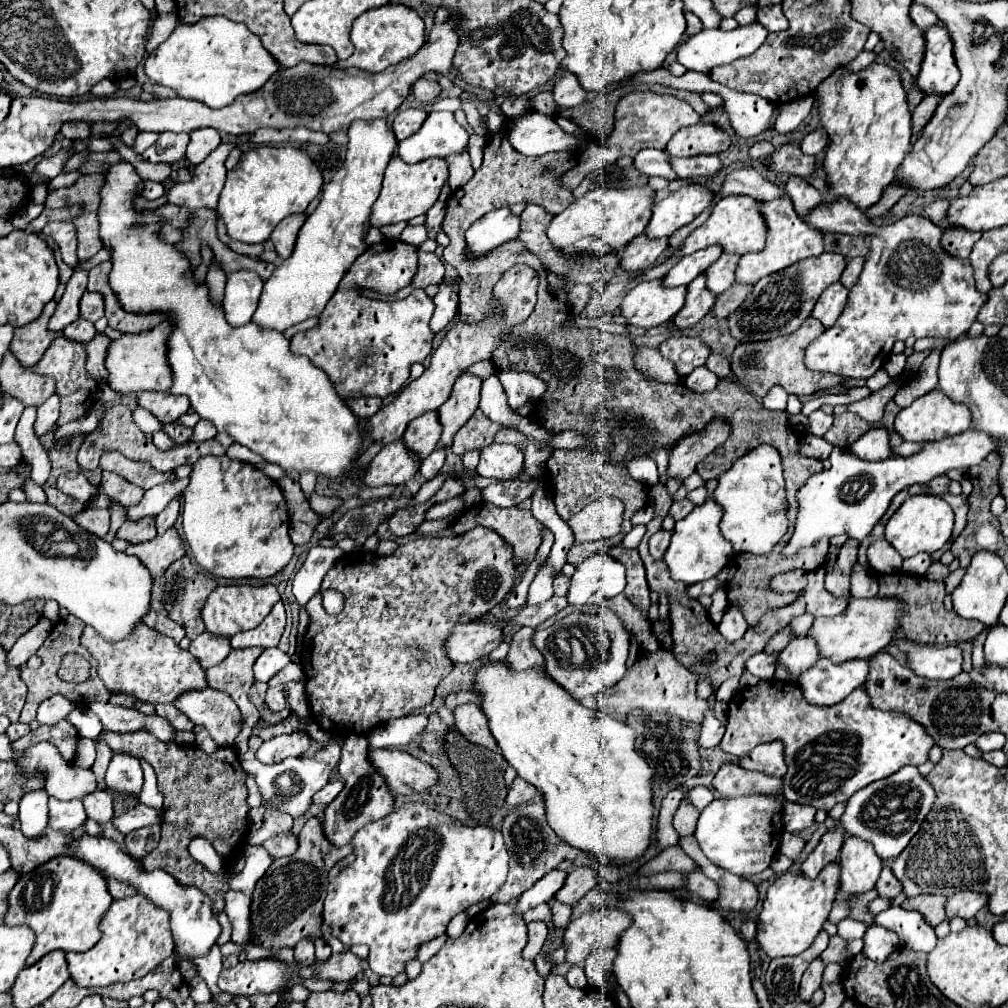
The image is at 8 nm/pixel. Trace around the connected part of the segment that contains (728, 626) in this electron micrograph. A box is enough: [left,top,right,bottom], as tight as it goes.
[718,606,748,643]

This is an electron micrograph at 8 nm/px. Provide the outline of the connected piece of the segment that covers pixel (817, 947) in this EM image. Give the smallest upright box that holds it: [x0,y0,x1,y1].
[766,931,828,1005]

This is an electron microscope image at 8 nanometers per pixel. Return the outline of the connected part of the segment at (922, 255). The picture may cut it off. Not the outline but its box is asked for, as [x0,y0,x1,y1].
[806,199,986,379]

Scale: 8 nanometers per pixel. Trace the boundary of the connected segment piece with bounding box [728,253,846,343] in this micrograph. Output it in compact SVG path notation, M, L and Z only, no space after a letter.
M822 253L816 259L802 259L800 263L786 267L784 271L776 271L760 279L746 301L732 315L728 315L732 337L744 343L790 335L810 317L820 293L840 279L844 267L846 259L840 253Z

